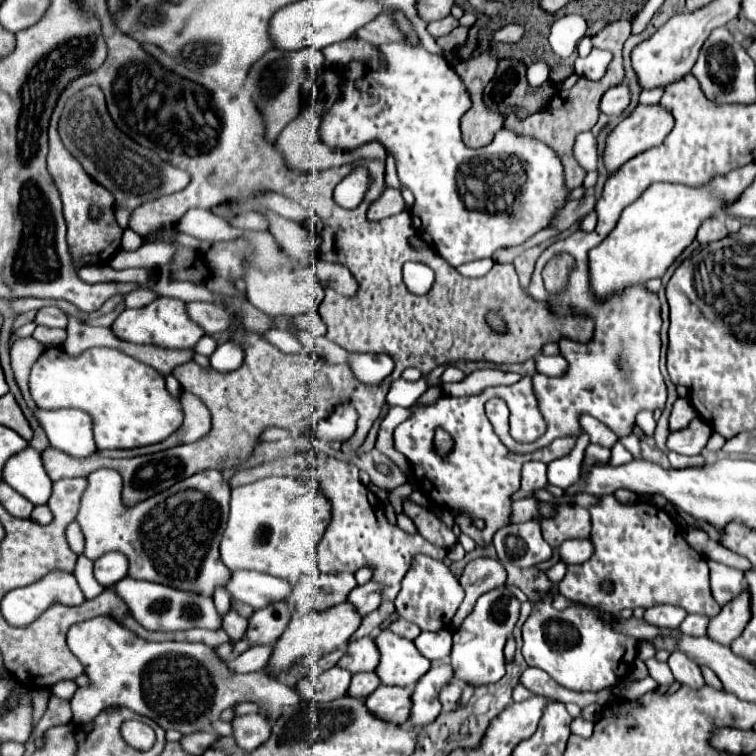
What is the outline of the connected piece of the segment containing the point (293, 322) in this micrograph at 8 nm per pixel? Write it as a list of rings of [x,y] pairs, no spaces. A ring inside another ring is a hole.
[[[317,311],[299,315],[299,317],[289,317],[287,323],[289,323],[289,327],[295,327],[295,329],[299,329],[299,331],[309,331],[309,333],[313,333],[315,337],[321,337],[321,335],[325,335],[325,331],[327,331],[327,329],[325,329],[325,323],[321,321],[321,317],[319,317]]]

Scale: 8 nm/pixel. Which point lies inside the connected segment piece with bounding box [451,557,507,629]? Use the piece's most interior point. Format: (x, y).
(482, 575)

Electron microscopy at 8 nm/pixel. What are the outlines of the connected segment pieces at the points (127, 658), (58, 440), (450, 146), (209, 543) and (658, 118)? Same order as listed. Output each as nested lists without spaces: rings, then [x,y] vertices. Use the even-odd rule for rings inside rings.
[[[99,615],[91,621],[73,625],[67,633],[67,645],[73,651],[73,655],[85,665],[85,675],[89,677],[89,685],[79,687],[71,699],[75,723],[89,723],[103,709],[121,705],[121,707],[135,711],[137,715],[151,717],[165,731],[175,729],[183,735],[189,735],[189,733],[211,729],[211,723],[219,719],[221,711],[225,711],[227,707],[233,707],[237,703],[243,703],[243,701],[253,701],[253,703],[259,703],[261,707],[271,709],[269,719],[277,719],[281,715],[283,707],[291,707],[299,699],[293,689],[289,689],[287,685],[283,685],[281,681],[277,681],[275,677],[267,675],[263,671],[245,673],[245,675],[233,673],[227,667],[227,663],[223,659],[219,659],[215,649],[211,649],[209,645],[177,643],[177,641],[163,641],[163,643],[145,641],[137,633],[127,629],[125,625],[119,625],[109,615]]]
[[[37,409],[35,417],[43,425],[51,447],[61,449],[73,457],[89,457],[95,453],[91,415],[81,409]]]
[[[387,43],[387,45],[381,45],[379,51],[383,53],[383,61],[385,65],[383,67],[371,67],[371,71],[363,77],[363,79],[357,79],[357,81],[347,81],[343,77],[339,77],[339,73],[331,67],[325,67],[323,71],[319,71],[319,75],[315,77],[315,83],[317,83],[317,89],[319,91],[309,91],[307,83],[303,85],[303,99],[305,103],[311,103],[315,101],[319,95],[323,99],[327,97],[335,97],[339,95],[341,99],[337,99],[333,103],[333,107],[329,107],[329,111],[325,113],[323,117],[323,125],[321,125],[321,137],[327,145],[331,147],[337,147],[337,149],[355,149],[359,147],[361,143],[367,143],[367,141],[381,141],[385,145],[385,149],[389,149],[395,159],[397,159],[397,173],[399,173],[399,179],[401,179],[401,185],[411,189],[413,195],[415,195],[415,207],[411,209],[411,221],[413,221],[413,227],[417,231],[417,235],[431,247],[435,249],[447,263],[451,263],[453,267],[459,267],[463,263],[471,263],[471,261],[477,261],[477,259],[485,259],[485,257],[491,257],[497,249],[503,249],[503,247],[515,247],[515,245],[521,245],[523,241],[527,241],[529,237],[533,237],[535,233],[543,231],[549,227],[551,219],[569,203],[569,191],[565,187],[565,173],[563,173],[563,163],[559,161],[559,155],[549,147],[545,145],[543,141],[539,139],[533,139],[533,137],[527,137],[527,135],[519,135],[511,129],[501,129],[497,131],[495,139],[489,143],[489,147],[483,147],[483,149],[469,149],[465,147],[465,143],[461,141],[461,117],[469,111],[471,107],[471,97],[467,93],[467,87],[461,83],[461,77],[453,71],[453,67],[441,57],[441,55],[435,55],[435,53],[429,53],[425,51],[421,45],[413,47],[413,45],[407,45],[407,43]]]
[[[99,469],[87,477],[87,489],[81,497],[81,507],[77,513],[77,523],[85,535],[83,555],[89,559],[99,559],[103,553],[121,551],[129,557],[129,577],[145,579],[153,583],[171,585],[183,591],[195,591],[201,595],[213,595],[215,587],[223,587],[231,577],[231,571],[223,565],[219,557],[221,535],[229,517],[231,487],[219,471],[201,471],[185,481],[175,483],[167,491],[161,491],[139,505],[127,507],[121,499],[121,477],[115,469]]]
[[[638,105],[629,117],[625,117],[615,129],[613,133],[607,137],[607,147],[605,147],[605,167],[609,173],[615,173],[625,161],[629,161],[631,157],[651,149],[651,147],[657,147],[663,143],[663,139],[671,133],[675,125],[675,119],[671,117],[671,111],[665,109],[663,105]]]

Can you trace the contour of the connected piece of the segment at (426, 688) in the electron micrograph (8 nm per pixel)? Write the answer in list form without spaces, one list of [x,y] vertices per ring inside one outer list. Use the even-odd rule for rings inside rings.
[[[441,663],[431,667],[415,685],[413,691],[413,709],[411,709],[411,717],[409,723],[423,727],[431,721],[437,719],[437,715],[441,713],[441,701],[439,701],[439,693],[441,687],[447,685],[453,679],[453,669],[449,663]]]

